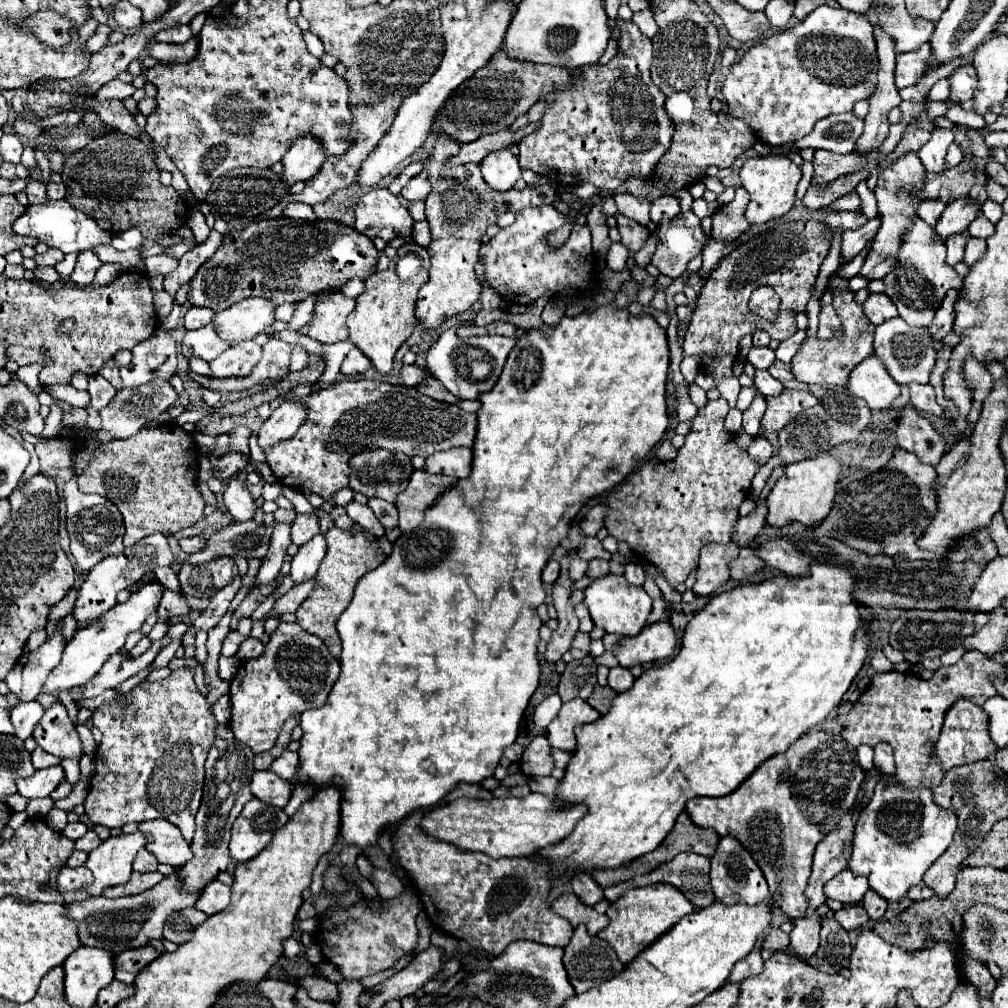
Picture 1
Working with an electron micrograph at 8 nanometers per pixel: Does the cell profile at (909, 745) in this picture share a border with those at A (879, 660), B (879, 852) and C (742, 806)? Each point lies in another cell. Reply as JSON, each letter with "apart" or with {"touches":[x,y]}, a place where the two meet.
{"A":{"touches":[884,671]},"B":{"touches":[905,785]},"C":{"touches":[841,736]}}

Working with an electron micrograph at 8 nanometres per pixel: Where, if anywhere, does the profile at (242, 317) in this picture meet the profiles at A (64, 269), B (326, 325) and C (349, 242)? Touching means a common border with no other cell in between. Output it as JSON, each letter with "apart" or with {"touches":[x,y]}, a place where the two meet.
{"A":"apart","B":"apart","C":{"touches":[248,297]}}

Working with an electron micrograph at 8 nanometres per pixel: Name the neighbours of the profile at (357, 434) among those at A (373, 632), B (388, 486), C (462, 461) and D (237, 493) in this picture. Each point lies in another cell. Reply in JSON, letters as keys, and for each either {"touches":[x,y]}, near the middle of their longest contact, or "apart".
{"A":{"touches":[475,431]},"B":{"touches":[372,449]},"C":{"touches":[448,449]},"D":"apart"}

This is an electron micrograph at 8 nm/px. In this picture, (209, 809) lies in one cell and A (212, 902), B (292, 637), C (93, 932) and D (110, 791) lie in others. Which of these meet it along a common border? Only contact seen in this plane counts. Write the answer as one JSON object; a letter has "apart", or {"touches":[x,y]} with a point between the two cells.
{"A":{"touches":[208,883]},"B":{"touches":[246,745]},"C":{"touches":[183,888]},"D":{"touches":[202,790]}}

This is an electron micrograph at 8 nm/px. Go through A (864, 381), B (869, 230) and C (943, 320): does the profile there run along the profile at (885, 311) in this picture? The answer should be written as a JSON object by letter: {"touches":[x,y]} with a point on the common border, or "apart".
{"A":"apart","B":"apart","C":"apart"}

